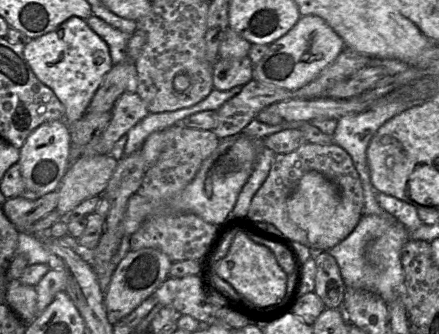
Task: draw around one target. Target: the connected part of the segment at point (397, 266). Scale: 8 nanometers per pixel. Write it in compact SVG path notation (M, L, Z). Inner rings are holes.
M362 215L354 230L328 252L337 261L346 289L373 292L387 304L400 298L406 308L407 288L401 250L409 240L408 229L398 220L389 223L378 215Z

